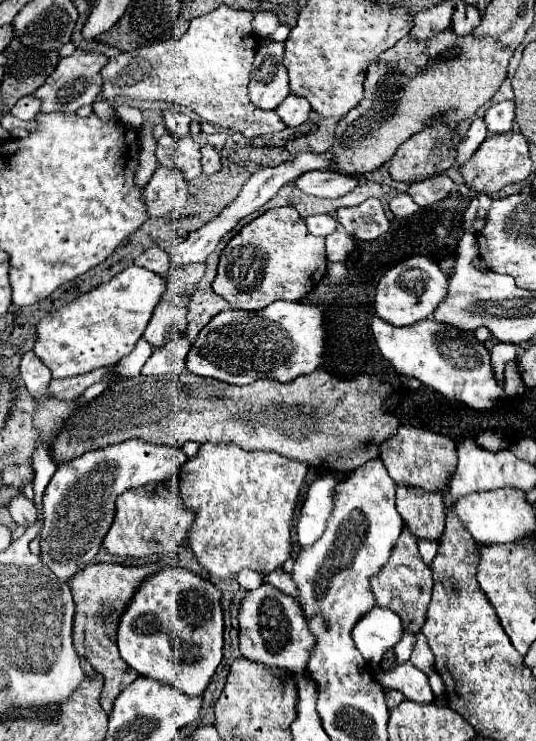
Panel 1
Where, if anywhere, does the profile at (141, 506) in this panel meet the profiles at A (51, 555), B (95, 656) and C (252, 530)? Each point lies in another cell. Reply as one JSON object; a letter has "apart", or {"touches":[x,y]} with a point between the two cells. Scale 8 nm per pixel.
{"A":{"touches":[119,495]},"B":{"touches":[168,557]},"C":{"touches":[190,513]}}

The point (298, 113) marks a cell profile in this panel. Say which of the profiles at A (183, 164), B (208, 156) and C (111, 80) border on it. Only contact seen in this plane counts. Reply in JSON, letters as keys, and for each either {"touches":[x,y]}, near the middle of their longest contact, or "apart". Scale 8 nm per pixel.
{"A":"apart","B":"apart","C":{"touches":[279,118]}}

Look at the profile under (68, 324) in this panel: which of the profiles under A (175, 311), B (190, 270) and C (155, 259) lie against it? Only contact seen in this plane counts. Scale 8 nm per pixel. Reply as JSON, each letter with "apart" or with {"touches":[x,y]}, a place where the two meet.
{"A":{"touches":[150,318]},"B":{"touches":[164,292]},"C":{"touches":[146,268]}}

